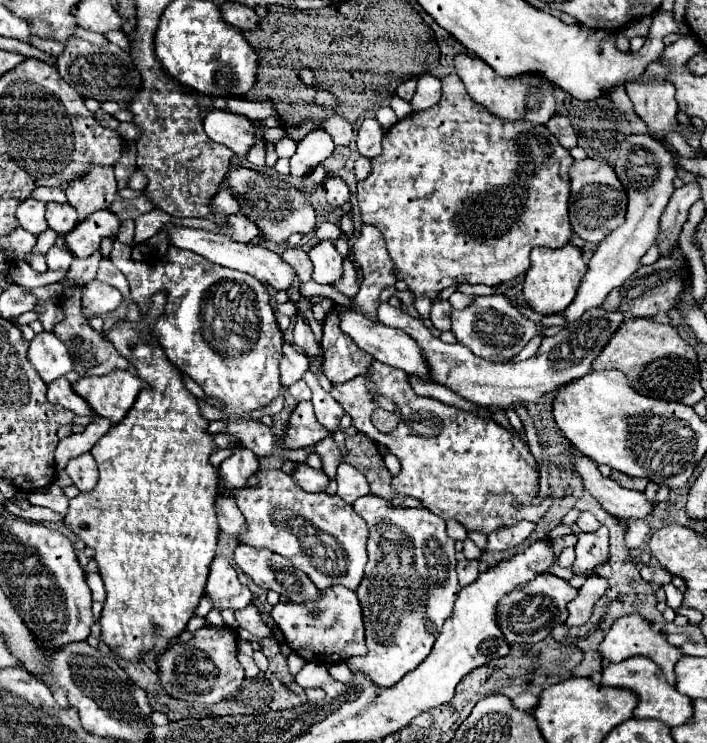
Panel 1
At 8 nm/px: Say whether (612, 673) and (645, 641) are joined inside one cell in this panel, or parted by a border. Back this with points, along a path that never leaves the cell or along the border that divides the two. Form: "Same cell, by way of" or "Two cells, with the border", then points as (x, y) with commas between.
Two cells, with the border (605, 663), (623, 662), (623, 660), (631, 658), (631, 656), (646, 656), (661, 668), (667, 682), (671, 686), (676, 686)

